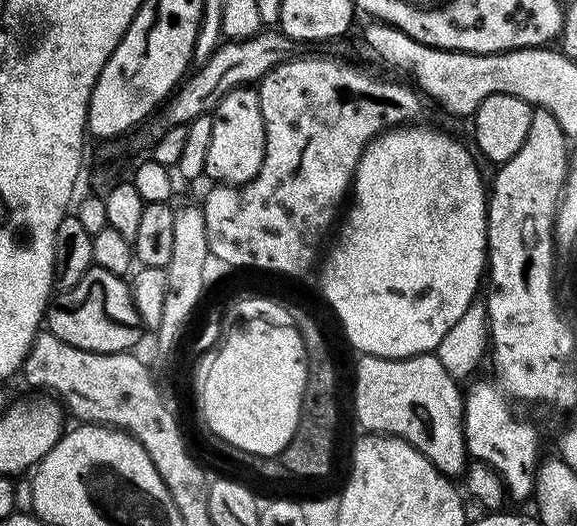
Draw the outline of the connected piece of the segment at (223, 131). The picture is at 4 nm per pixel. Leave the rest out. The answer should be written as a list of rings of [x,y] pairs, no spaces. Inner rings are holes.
[[[254,86],[235,87],[215,106],[211,115],[213,138],[209,141],[209,157],[205,157],[205,175],[219,185],[242,185],[261,169],[265,157],[265,121],[261,117],[259,92]]]

